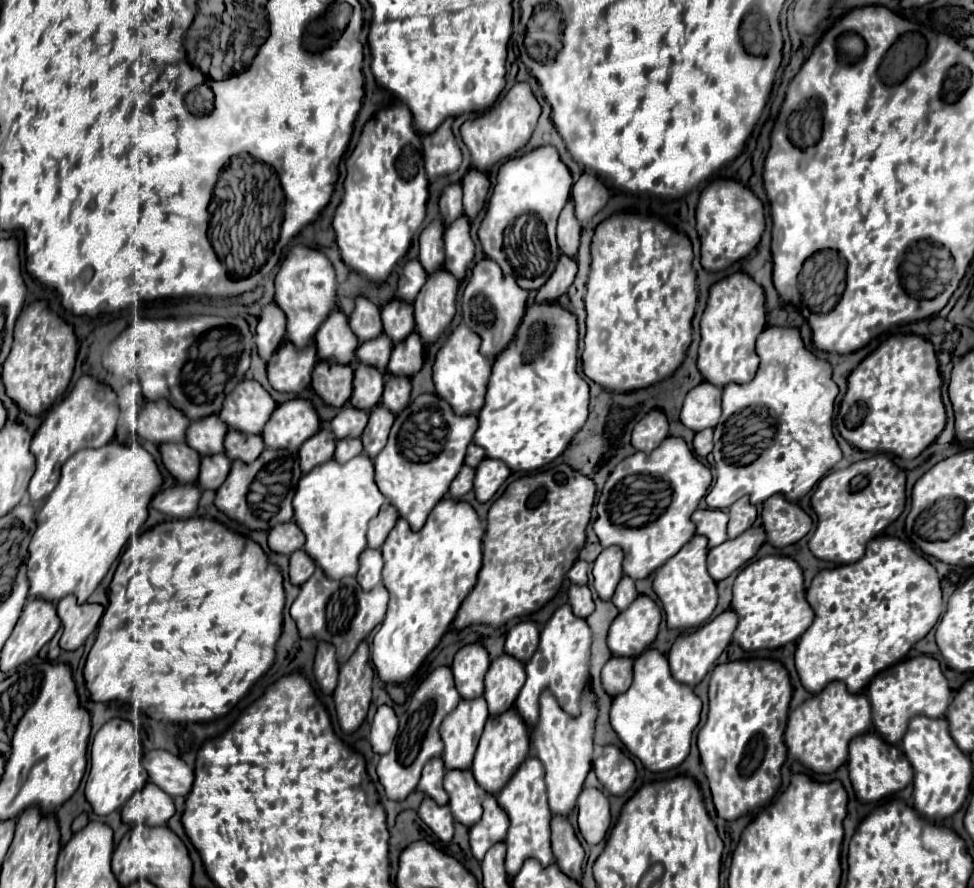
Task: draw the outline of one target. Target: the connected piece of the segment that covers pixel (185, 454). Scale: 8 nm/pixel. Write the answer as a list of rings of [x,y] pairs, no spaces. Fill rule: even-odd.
[[[164,442],[160,444],[160,456],[162,456],[162,466],[176,478],[176,482],[180,484],[196,482],[200,456],[188,444]]]

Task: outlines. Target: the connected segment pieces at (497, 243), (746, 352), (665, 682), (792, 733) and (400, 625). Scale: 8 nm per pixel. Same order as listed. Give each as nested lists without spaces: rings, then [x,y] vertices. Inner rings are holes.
[[[538,146],[522,156],[510,158],[508,162],[504,162],[498,168],[496,186],[488,196],[488,204],[486,204],[486,210],[484,210],[484,216],[480,220],[480,228],[478,228],[478,238],[480,238],[480,244],[484,248],[484,254],[488,258],[492,258],[494,262],[498,262],[500,268],[504,270],[504,274],[514,276],[524,290],[538,290],[550,278],[550,274],[554,270],[554,264],[556,264],[558,254],[560,254],[558,244],[556,244],[556,220],[558,220],[558,214],[562,210],[562,204],[566,204],[566,200],[570,198],[570,188],[572,188],[570,170],[560,160],[554,146]],[[528,212],[536,212],[540,216],[540,220],[544,222],[546,234],[548,234],[548,246],[550,246],[550,264],[548,264],[546,272],[538,278],[518,276],[502,252],[504,230],[510,226],[512,218],[528,214]]]
[[[736,272],[710,288],[708,306],[700,320],[700,348],[698,348],[698,370],[704,380],[710,380],[718,388],[730,382],[744,384],[754,378],[758,370],[758,356],[754,350],[756,336],[766,326],[764,312],[764,290],[746,274]]]
[[[648,648],[634,660],[634,680],[630,688],[614,696],[610,724],[622,744],[638,756],[648,770],[664,772],[676,768],[688,756],[692,732],[700,722],[700,712],[700,698],[690,686],[672,676],[666,654]]]
[[[834,680],[818,694],[812,694],[800,706],[790,710],[784,740],[788,752],[814,772],[834,772],[848,758],[848,742],[872,728],[872,708],[862,692],[850,692],[842,682]]]
[[[442,498],[432,508],[422,530],[414,532],[404,518],[398,518],[396,526],[390,530],[384,546],[380,548],[384,556],[382,580],[390,594],[390,600],[382,626],[376,632],[370,646],[370,660],[384,684],[406,682],[420,668],[420,664],[426,660],[432,648],[440,642],[442,634],[446,632],[448,624],[454,620],[458,612],[458,604],[462,604],[462,600],[468,596],[470,588],[474,586],[476,574],[482,566],[482,536],[484,536],[484,526],[480,524],[472,506],[452,498]]]

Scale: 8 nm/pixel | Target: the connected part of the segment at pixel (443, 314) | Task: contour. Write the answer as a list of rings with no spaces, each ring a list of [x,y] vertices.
[[[444,266],[428,274],[424,288],[414,300],[416,330],[422,336],[424,344],[434,342],[454,318],[456,292],[458,280]]]

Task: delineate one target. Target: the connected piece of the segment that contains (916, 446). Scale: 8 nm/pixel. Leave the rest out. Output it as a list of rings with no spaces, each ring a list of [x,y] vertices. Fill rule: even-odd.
[[[896,334],[884,340],[868,354],[848,378],[848,390],[836,416],[840,434],[856,448],[868,452],[890,452],[900,458],[916,458],[946,426],[946,408],[942,402],[942,378],[932,344],[918,334]]]

